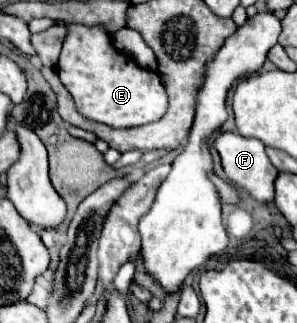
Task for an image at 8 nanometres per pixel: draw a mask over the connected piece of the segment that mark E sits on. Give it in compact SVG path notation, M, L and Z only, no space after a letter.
M68 26L68 36L58 60L58 76L66 90L72 94L76 110L112 128L132 128L156 122L168 108L168 94L158 72L142 68L134 58L116 50L112 38L100 28Z

